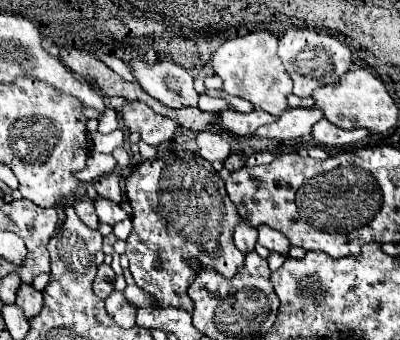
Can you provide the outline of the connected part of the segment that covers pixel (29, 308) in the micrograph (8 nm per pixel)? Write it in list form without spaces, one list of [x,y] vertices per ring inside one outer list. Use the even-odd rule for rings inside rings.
[[[21,283],[17,291],[17,305],[25,311],[25,317],[31,319],[43,307],[43,293],[29,283]]]

